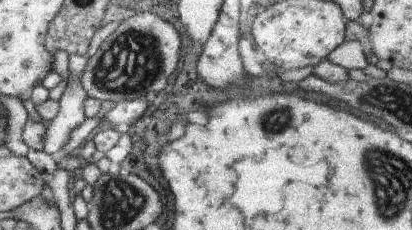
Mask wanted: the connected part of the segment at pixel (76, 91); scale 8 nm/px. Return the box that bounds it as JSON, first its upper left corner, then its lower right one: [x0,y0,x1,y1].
[42,53,88,157]

